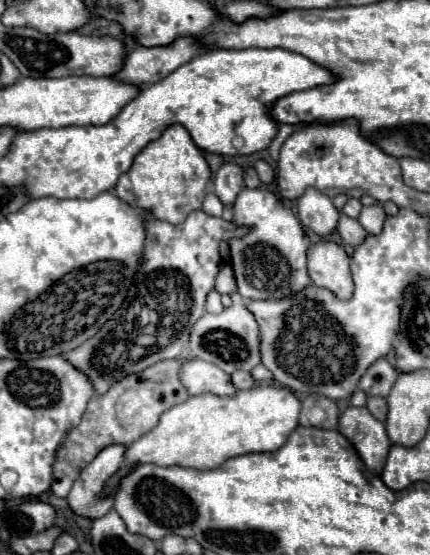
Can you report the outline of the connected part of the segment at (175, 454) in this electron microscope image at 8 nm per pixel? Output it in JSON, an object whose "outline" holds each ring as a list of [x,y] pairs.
{"outline":[[[255,385],[253,389],[237,391],[231,397],[219,397],[213,393],[191,395],[181,405],[167,409],[155,429],[129,445],[125,451],[125,465],[107,481],[105,495],[115,491],[117,481],[131,471],[131,465],[183,465],[205,471],[215,469],[237,455],[277,451],[281,445],[285,445],[289,433],[299,425],[299,411],[301,401],[291,389],[273,385]]]}

